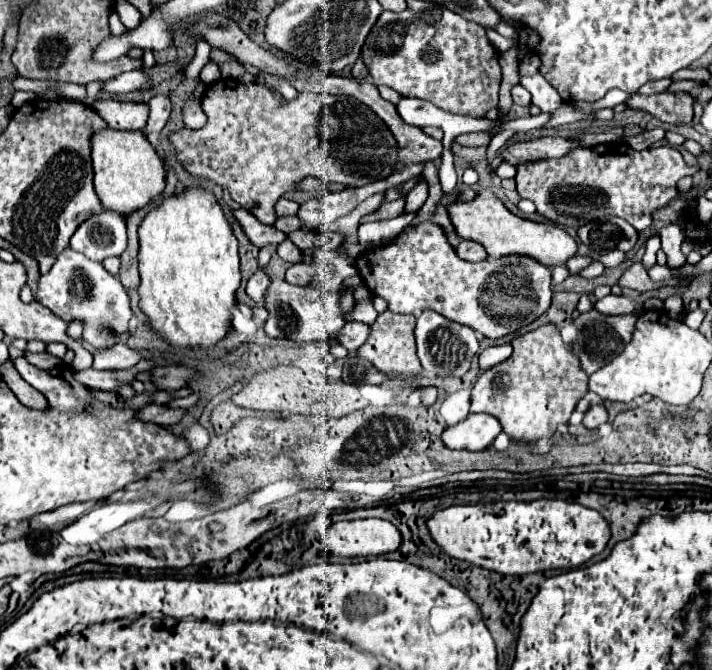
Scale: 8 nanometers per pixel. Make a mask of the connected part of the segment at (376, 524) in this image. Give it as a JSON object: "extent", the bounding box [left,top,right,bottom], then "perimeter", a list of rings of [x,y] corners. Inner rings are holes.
{"extent":[320,518,402,558],"perimeter":[[[366,518],[336,522],[328,532],[320,534],[322,542],[334,556],[344,558],[366,558],[380,556],[400,548],[402,536],[388,520]]]}

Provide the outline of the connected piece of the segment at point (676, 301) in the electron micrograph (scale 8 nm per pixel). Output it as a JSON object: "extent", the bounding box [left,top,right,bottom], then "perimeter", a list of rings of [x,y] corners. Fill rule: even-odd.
{"extent":[664,294,684,319],"perimeter":[[[674,294],[674,296],[670,296],[664,301],[665,311],[674,319],[680,315],[683,306],[684,302],[682,302],[682,296],[678,296],[678,294]]]}

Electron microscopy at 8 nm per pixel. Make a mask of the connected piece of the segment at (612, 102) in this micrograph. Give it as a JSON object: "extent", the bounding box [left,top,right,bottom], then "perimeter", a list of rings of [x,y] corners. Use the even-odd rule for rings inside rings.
{"extent":[600,90,630,108],"perimeter":[[[610,90],[610,92],[606,94],[606,98],[600,100],[600,104],[602,104],[602,108],[604,108],[604,106],[614,108],[616,104],[624,104],[628,98],[630,98],[628,92],[622,92],[622,90]]]}

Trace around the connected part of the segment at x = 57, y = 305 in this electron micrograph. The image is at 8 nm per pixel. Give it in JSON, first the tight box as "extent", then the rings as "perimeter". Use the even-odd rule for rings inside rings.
{"extent":[34,248,132,350],"perimeter":[[[66,248],[58,256],[52,270],[40,276],[38,288],[34,292],[34,300],[46,306],[52,314],[62,318],[64,322],[82,320],[84,322],[82,340],[96,350],[104,350],[118,344],[126,336],[128,322],[132,318],[128,294],[122,288],[120,280],[112,276],[102,266],[102,262],[90,260],[72,248]]]}

